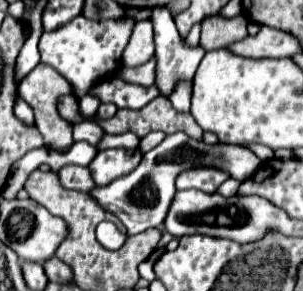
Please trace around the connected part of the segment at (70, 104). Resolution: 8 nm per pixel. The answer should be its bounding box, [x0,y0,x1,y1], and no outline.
[57,97,85,123]

